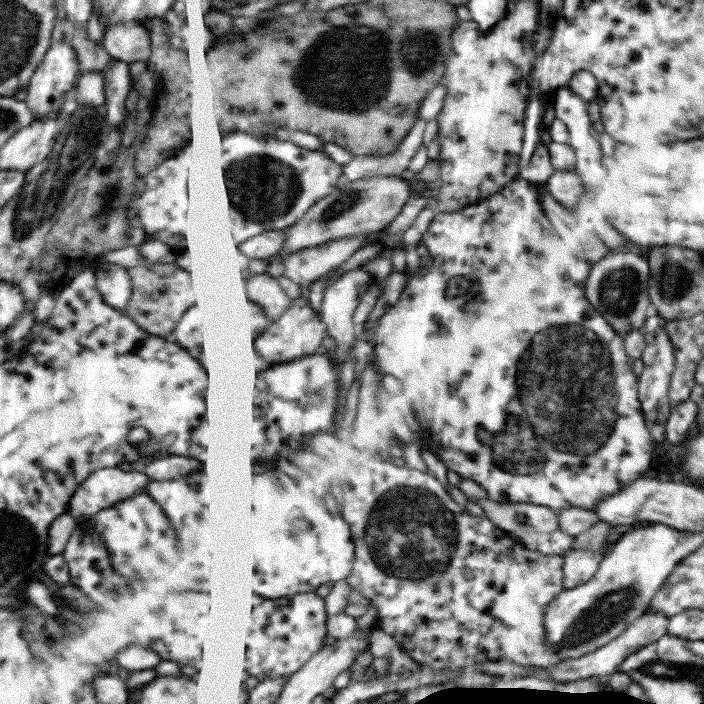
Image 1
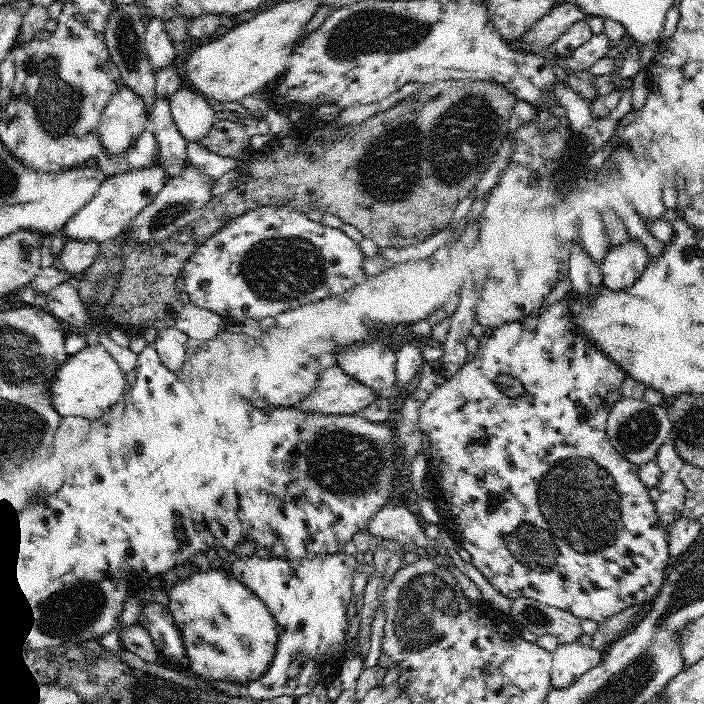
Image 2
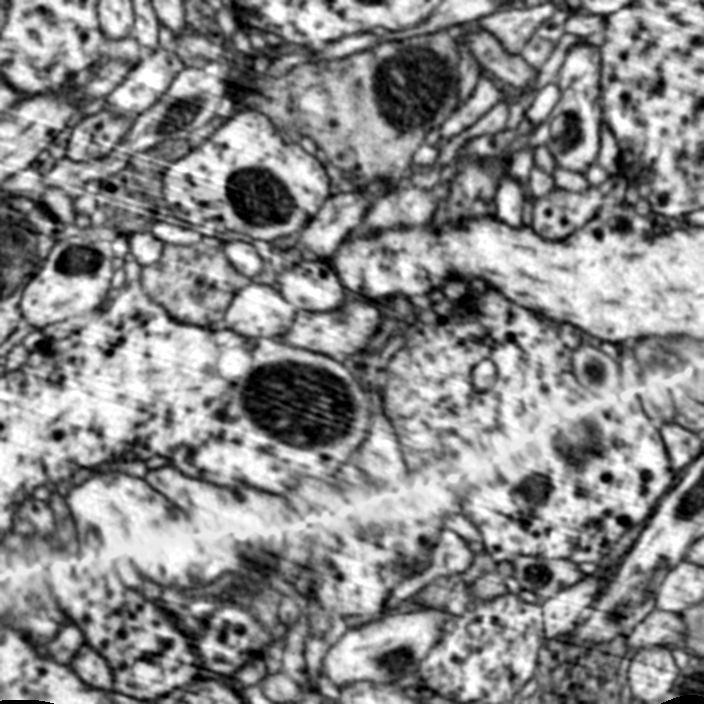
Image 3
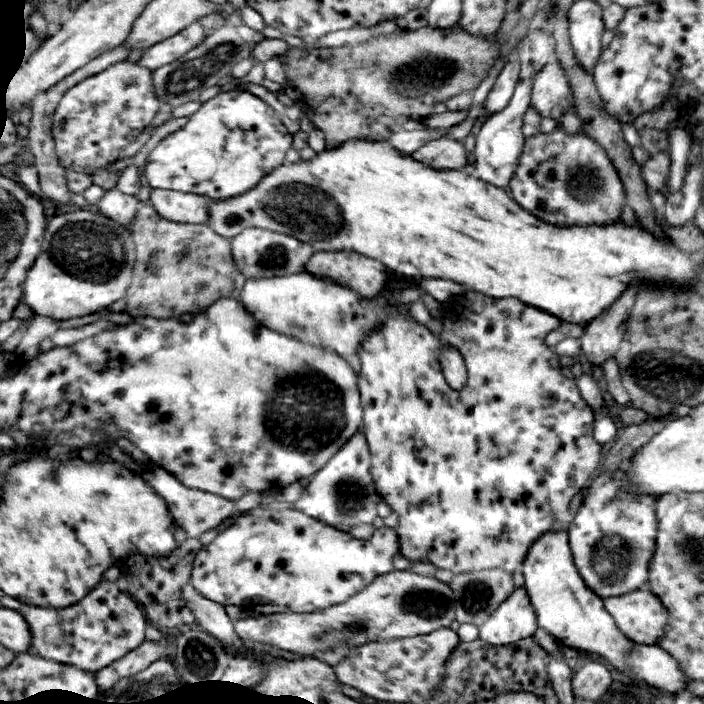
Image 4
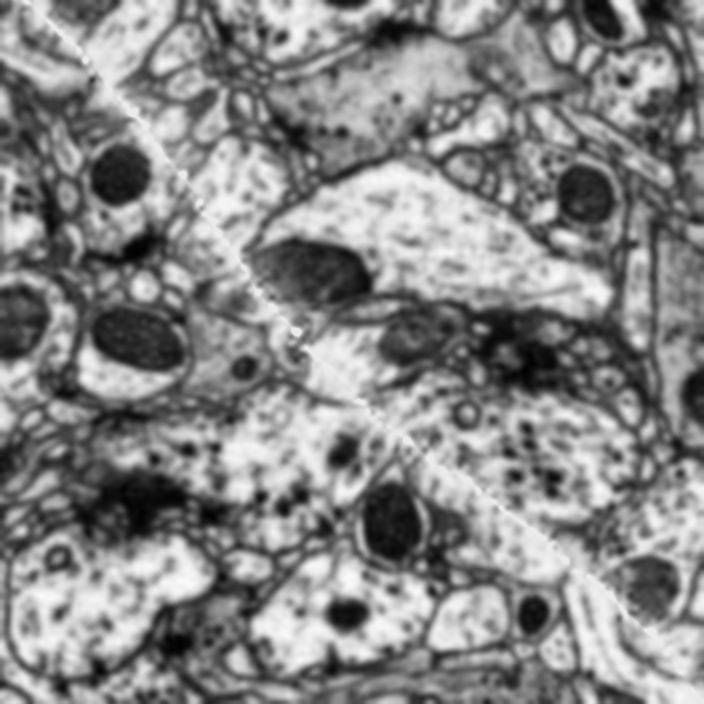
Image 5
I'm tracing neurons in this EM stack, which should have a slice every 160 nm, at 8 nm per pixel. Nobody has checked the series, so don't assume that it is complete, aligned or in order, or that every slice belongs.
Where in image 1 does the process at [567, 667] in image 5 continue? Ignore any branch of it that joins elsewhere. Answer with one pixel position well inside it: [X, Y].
[579, 563]

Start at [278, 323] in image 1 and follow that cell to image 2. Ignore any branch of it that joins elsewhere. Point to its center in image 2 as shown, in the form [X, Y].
[339, 394]

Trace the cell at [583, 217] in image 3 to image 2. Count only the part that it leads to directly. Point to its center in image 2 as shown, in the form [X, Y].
[621, 266]

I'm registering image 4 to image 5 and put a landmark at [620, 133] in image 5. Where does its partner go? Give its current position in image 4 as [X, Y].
[638, 100]

